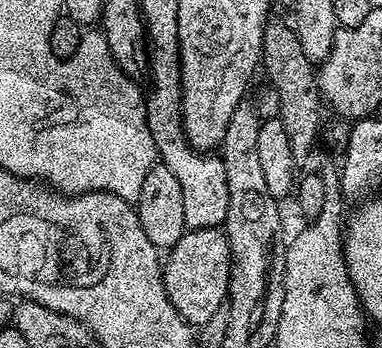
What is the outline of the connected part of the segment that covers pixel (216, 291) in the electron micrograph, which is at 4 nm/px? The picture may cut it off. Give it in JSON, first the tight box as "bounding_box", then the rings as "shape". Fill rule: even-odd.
{"bounding_box":[161,228,229,326],"shape":[[[190,228],[182,234],[179,242],[168,249],[163,260],[161,277],[171,298],[171,306],[190,326],[200,326],[215,314],[215,310],[226,307],[229,299],[229,237],[221,228],[195,230]]]}

